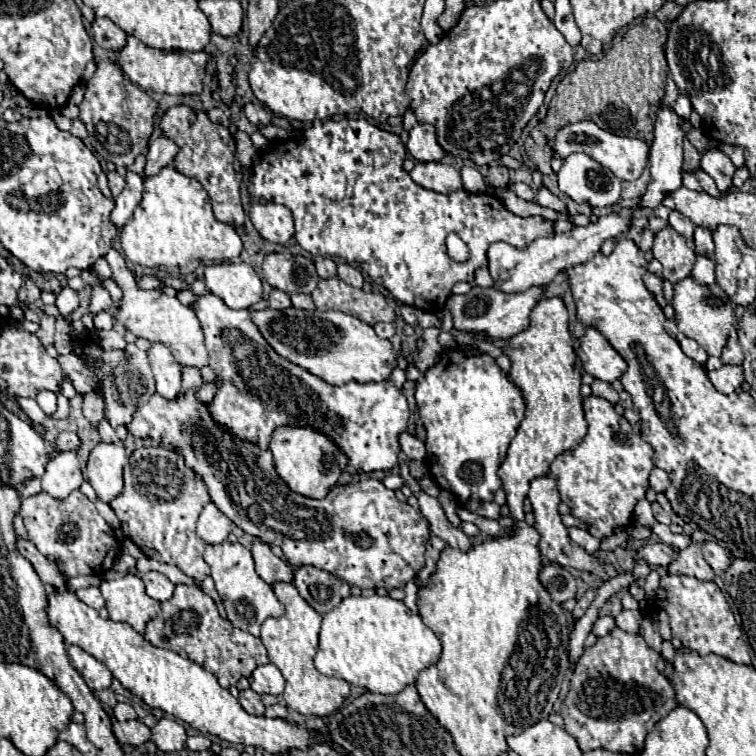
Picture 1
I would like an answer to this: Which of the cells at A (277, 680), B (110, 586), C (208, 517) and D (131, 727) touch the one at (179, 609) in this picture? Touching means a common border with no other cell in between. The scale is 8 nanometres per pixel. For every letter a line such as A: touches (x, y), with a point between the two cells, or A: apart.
A: touches (257, 667)
B: touches (161, 609)
C: apart
D: apart

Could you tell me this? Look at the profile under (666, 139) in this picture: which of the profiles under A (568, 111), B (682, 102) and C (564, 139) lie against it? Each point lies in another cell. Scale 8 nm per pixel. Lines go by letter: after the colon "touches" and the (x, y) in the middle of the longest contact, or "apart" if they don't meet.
A: touches (655, 122)
B: touches (679, 115)
C: touches (648, 154)

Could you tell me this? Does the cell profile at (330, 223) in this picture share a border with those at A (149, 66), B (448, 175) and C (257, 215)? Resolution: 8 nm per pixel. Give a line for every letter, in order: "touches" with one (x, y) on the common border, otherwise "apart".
A: apart
B: touches (431, 189)
C: touches (282, 205)

